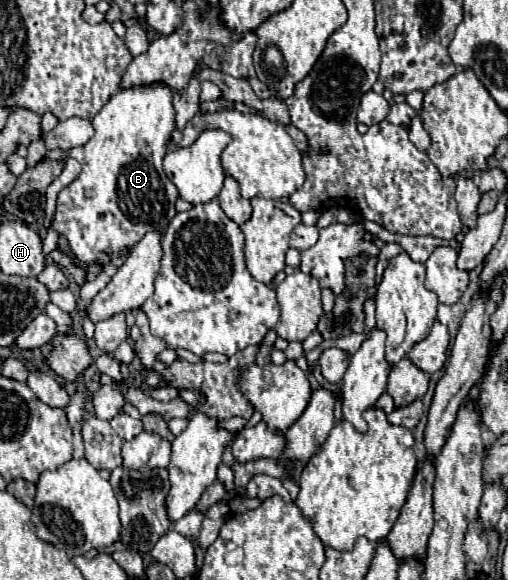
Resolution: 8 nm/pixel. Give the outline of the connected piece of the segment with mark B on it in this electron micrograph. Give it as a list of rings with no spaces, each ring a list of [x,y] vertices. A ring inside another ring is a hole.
[[[165,83],[121,89],[117,95],[109,97],[109,101],[95,115],[95,135],[83,147],[67,151],[69,157],[75,157],[81,163],[83,171],[71,185],[67,185],[59,193],[53,227],[57,233],[67,237],[69,249],[79,263],[105,265],[113,257],[121,255],[125,247],[133,247],[147,231],[165,231],[169,221],[175,217],[175,199],[179,191],[165,175],[161,165],[167,153],[171,131],[175,129],[175,109],[171,99],[173,91]]]

